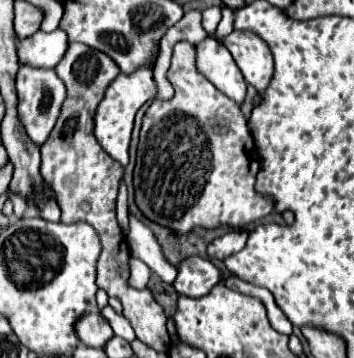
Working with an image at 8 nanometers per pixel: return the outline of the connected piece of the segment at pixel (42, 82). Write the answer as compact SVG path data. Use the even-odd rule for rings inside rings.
M19 65L17 71L17 95L19 95L19 119L25 125L27 135L37 143L43 145L47 135L51 133L63 101L67 99L67 87L65 83L57 77L55 69L37 69L31 65Z

